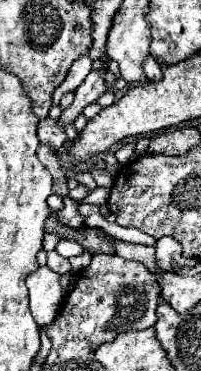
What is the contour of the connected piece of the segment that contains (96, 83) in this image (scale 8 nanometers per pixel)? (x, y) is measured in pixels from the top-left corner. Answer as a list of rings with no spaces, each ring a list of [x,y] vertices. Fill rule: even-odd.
[[[89,73],[87,79],[81,83],[81,87],[75,91],[75,101],[71,103],[71,107],[67,107],[63,111],[63,115],[59,117],[59,125],[63,127],[65,123],[73,123],[75,117],[91,103],[95,103],[103,93],[107,91],[107,81],[105,81],[105,73]]]

